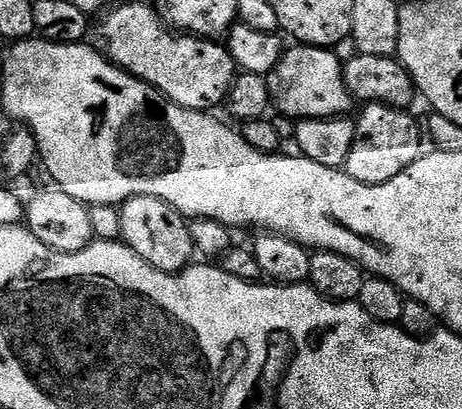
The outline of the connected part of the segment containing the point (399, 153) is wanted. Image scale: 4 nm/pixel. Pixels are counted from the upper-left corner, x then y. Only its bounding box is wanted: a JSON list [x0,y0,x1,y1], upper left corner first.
[344,103,423,185]

